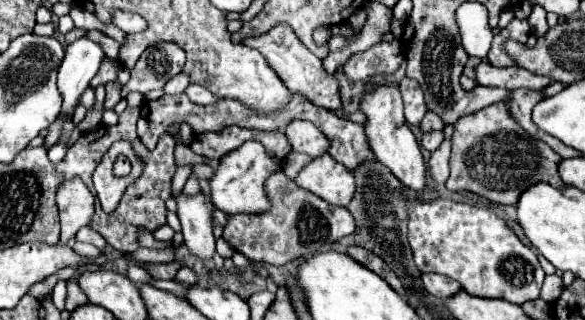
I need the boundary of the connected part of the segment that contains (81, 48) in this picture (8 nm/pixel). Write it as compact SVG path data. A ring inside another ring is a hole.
M86 37L74 41L74 43L70 43L70 45L66 47L66 55L64 55L62 65L60 65L60 69L58 69L58 91L60 91L60 95L62 95L62 111L60 111L60 115L62 115L62 129L60 129L60 139L58 139L58 143L54 143L54 145L48 149L48 157L50 157L52 163L62 161L62 159L66 157L66 153L68 153L68 139L72 137L72 133L74 133L74 129L76 129L72 109L80 103L80 95L82 95L84 89L88 87L90 79L96 75L102 59L104 59L104 51L100 49L100 45L94 43L94 41L90 41L90 39L86 39Z

